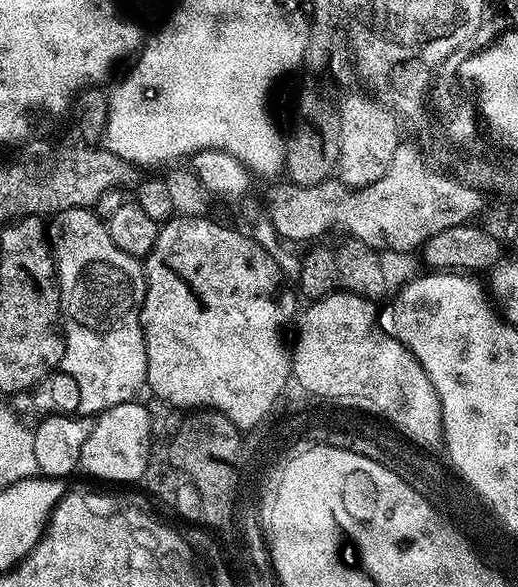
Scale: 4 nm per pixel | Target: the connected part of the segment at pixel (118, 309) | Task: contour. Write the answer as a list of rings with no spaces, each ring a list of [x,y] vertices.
[[[87,207],[66,209],[50,223],[51,230],[56,230],[54,258],[64,337],[60,367],[78,385],[77,412],[84,417],[95,417],[114,405],[133,402],[148,377],[140,324],[140,307],[146,293],[144,265],[114,245],[107,222],[96,213]]]

